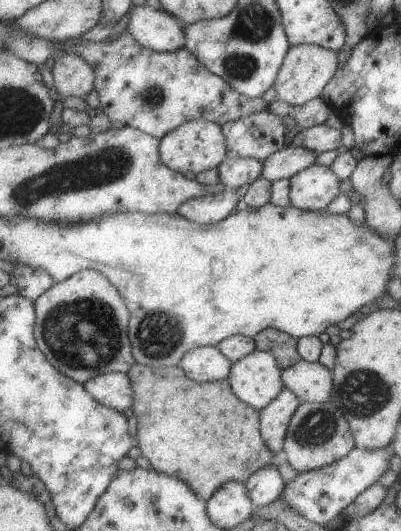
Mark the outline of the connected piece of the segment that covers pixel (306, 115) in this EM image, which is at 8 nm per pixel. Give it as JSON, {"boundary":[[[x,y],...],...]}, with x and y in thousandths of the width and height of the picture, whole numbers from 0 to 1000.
{"boundary":[[[803,183],[746,200],[721,198],[688,185],[673,194],[671,209],[698,220],[723,220],[753,245],[766,245],[810,232],[825,220],[830,203]]]}

